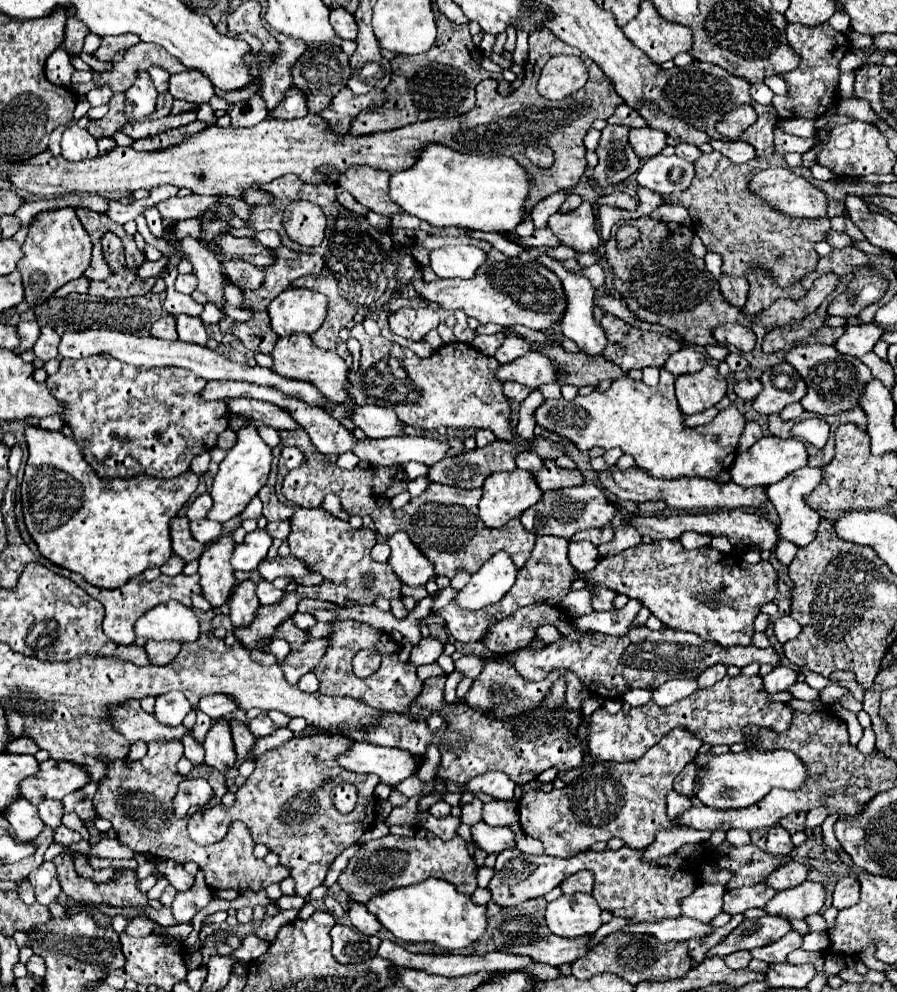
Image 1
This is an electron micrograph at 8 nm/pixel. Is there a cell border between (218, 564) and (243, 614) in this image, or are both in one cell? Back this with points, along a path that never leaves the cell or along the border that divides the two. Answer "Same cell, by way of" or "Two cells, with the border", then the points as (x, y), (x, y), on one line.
Two cells, with the border (226, 607), (228, 605), (228, 601), (230, 601), (231, 596), (233, 595), (233, 592), (235, 591), (235, 588), (238, 586), (238, 583)

